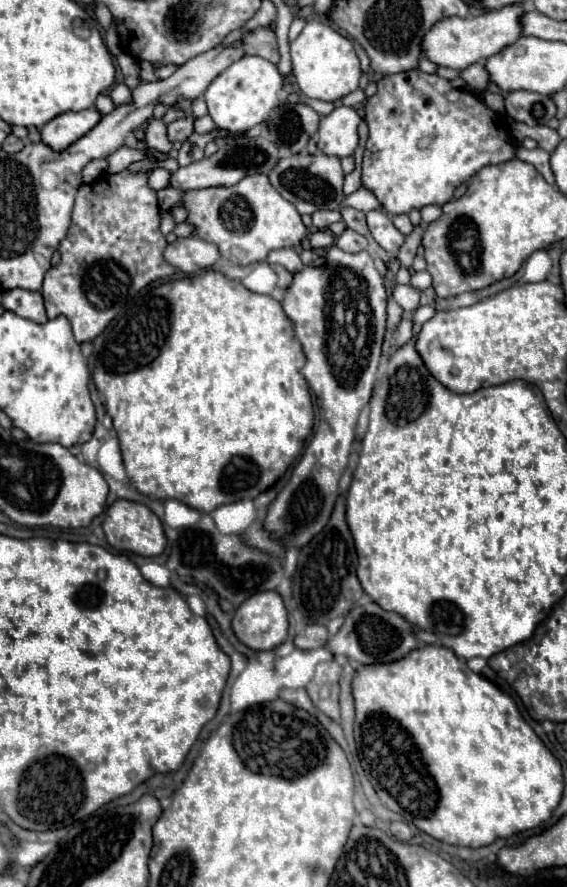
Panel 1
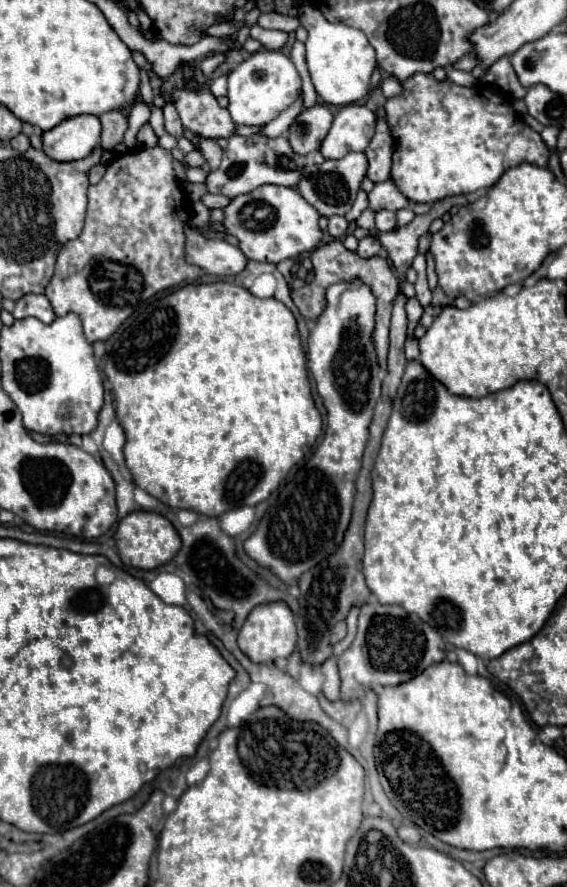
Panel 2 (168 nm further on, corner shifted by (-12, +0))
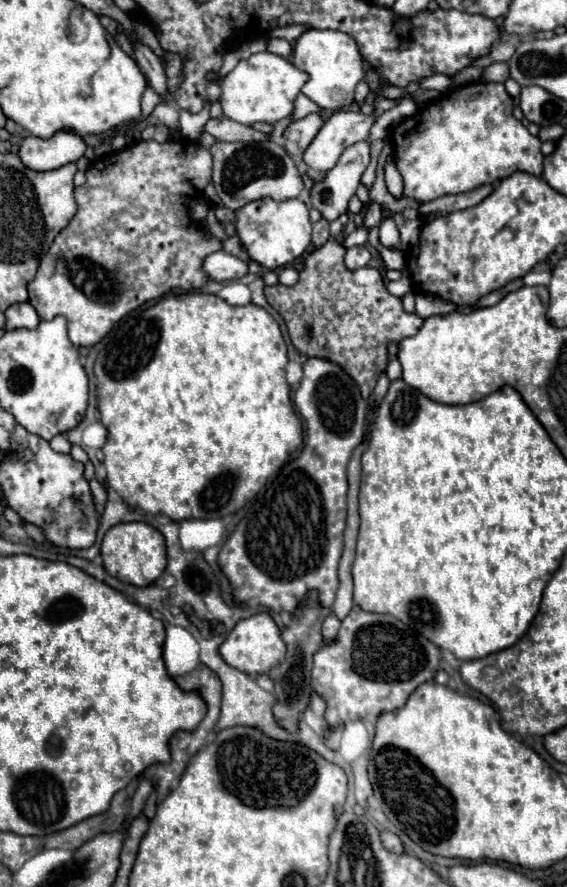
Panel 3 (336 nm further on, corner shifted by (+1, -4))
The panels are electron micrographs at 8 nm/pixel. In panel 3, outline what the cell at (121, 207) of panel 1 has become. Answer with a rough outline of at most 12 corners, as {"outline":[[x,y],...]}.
{"outline":[[138,141],[96,159],[28,283],[76,347],[170,289],[200,289],[182,203],[208,149]]}

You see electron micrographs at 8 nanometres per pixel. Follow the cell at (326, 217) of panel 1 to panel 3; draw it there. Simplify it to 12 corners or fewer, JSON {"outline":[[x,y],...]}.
{"outline":[[320,219],[312,227],[314,247],[330,239],[330,223]]}

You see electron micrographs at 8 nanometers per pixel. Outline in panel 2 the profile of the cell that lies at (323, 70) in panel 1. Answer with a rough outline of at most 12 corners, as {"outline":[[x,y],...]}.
{"outline":[[299,9],[319,97],[361,101],[377,67],[365,33]]}

